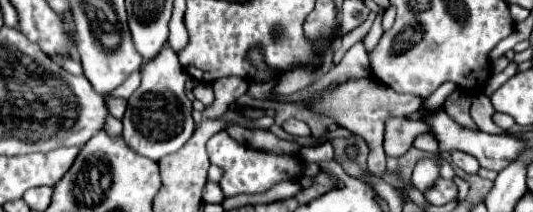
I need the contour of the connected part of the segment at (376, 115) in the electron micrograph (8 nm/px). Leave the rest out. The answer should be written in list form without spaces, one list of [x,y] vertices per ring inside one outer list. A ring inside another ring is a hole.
[[[357,78],[357,80],[347,80],[333,90],[325,92],[323,98],[315,98],[311,102],[311,108],[319,114],[327,114],[335,118],[341,126],[347,130],[355,132],[361,136],[367,146],[369,146],[369,160],[367,160],[367,170],[375,176],[383,176],[387,170],[385,166],[385,152],[383,152],[383,132],[385,132],[385,120],[387,116],[409,116],[421,108],[421,98],[411,96],[411,94],[397,94],[389,86],[377,86],[373,84],[371,78]]]

